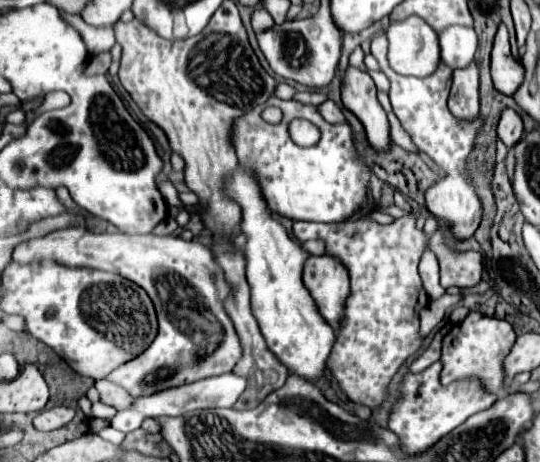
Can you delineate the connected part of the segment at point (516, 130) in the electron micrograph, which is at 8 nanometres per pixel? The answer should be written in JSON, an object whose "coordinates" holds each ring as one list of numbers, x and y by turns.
{"coordinates":[[504,109,496,133,498,133,498,139,508,149,512,149,522,137,522,119,520,119,520,115,514,109]]}

